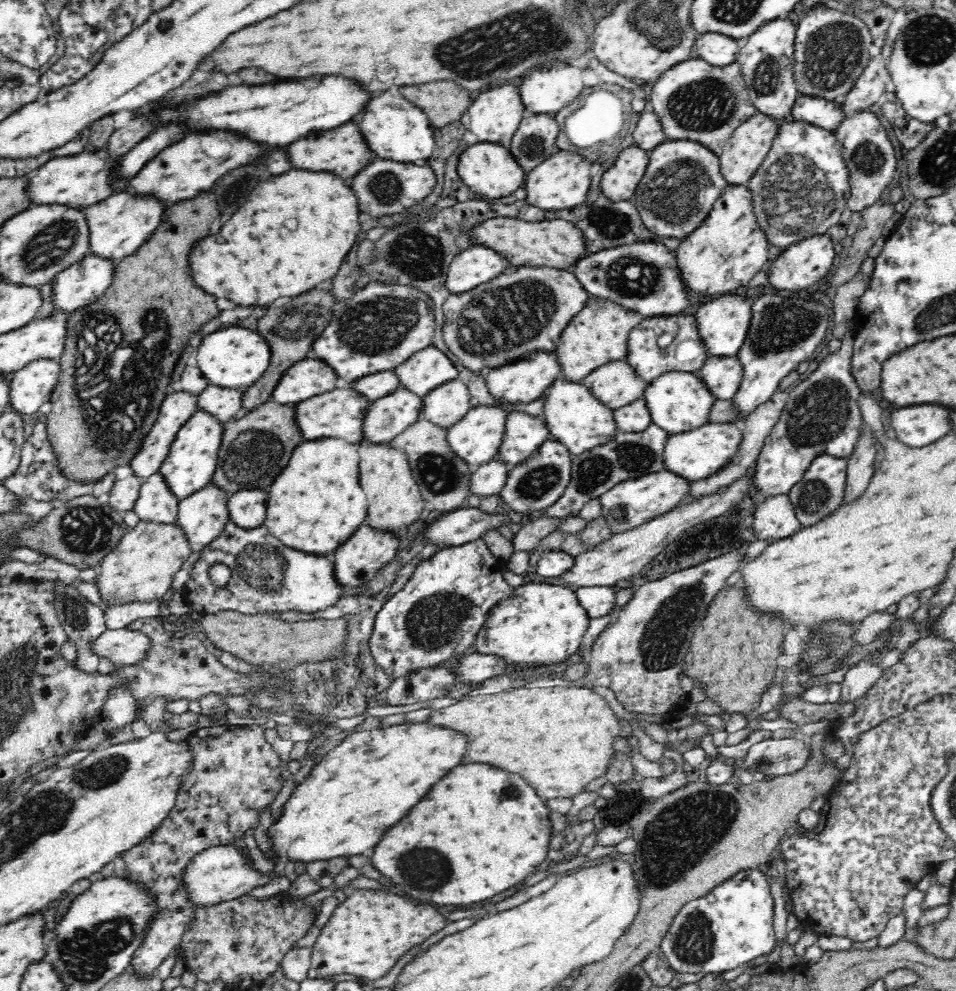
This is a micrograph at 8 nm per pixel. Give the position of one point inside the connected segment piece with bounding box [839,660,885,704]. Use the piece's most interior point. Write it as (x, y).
(859, 679)

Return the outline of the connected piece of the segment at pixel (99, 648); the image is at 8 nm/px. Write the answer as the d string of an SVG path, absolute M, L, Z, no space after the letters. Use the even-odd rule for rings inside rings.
M125 627L106 629L89 642L89 650L99 658L109 658L115 665L139 661L148 647L149 640L145 634L126 630Z

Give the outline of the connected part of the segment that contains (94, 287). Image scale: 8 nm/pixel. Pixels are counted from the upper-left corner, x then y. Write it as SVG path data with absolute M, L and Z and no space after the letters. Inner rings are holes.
M88 253L83 260L59 272L55 277L54 287L52 287L52 299L56 303L54 311L72 313L82 307L94 305L115 282L118 264L118 261L110 258Z

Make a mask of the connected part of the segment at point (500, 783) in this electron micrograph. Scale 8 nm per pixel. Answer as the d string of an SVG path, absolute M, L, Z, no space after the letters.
M464 764L464 766L458 766L456 770L452 770L452 774L448 774L448 778L442 778L436 786L432 786L432 790L428 792L428 798L424 798L424 802L416 804L416 810L412 810L412 814L408 814L408 818L404 818L404 822L396 824L392 830L387 830L383 840L369 855L372 866L390 880L390 884L396 891L402 890L402 894L408 894L408 898L420 898L420 900L430 898L424 902L436 902L436 904L470 904L470 902L480 902L490 896L496 896L496 894L516 886L526 876L534 874L536 866L540 866L546 858L551 839L550 810L544 804L544 800L536 794L536 790L520 774L512 774L512 772L506 772L506 770L500 770L494 766L486 766L486 764Z

